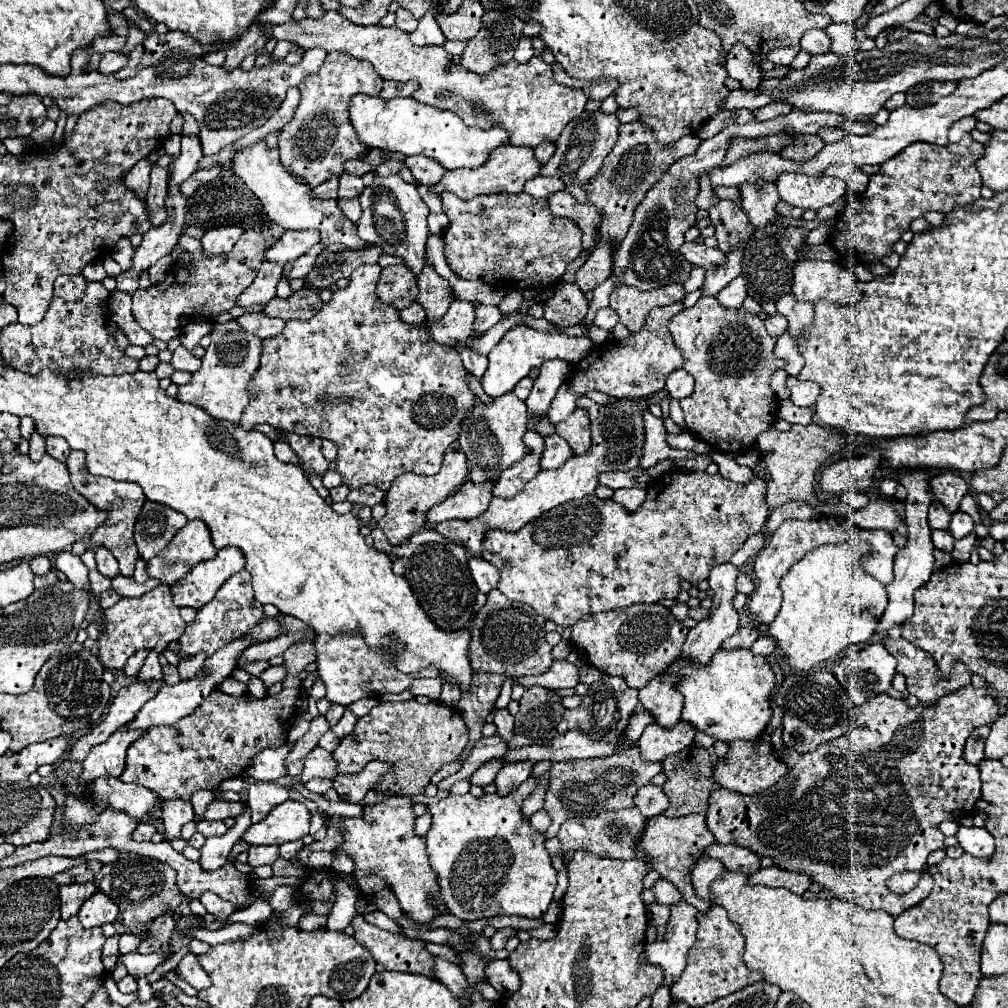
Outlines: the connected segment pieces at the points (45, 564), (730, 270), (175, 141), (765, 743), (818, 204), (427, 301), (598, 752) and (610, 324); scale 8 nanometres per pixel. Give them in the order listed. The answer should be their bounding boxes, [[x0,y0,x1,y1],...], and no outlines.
[[30,556,52,576],[702,246,744,296],[163,134,181,182],[714,700,788,794],[776,174,846,210],[418,260,458,320],[504,730,614,764],[594,308,618,330]]

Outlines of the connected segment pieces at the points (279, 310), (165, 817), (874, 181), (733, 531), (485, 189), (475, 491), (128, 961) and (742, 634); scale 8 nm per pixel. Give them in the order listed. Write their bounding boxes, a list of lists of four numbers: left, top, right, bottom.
[[262,288,322,320],[162,800,194,842],[828,132,984,262],[482,470,766,626],[430,146,540,200],[426,482,492,524],[120,952,162,980],[722,628,760,650]]

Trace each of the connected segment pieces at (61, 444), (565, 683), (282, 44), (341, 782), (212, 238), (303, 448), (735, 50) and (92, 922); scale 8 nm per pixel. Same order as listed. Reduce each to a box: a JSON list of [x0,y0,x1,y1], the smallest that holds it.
[[46,436,70,462],[514,662,580,688],[272,40,305,60],[334,760,392,802],[202,226,242,256],[284,432,328,476],[726,44,762,90],[78,890,118,930]]

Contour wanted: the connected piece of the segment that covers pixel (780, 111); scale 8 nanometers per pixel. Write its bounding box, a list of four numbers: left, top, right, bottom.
[754,104,790,122]

